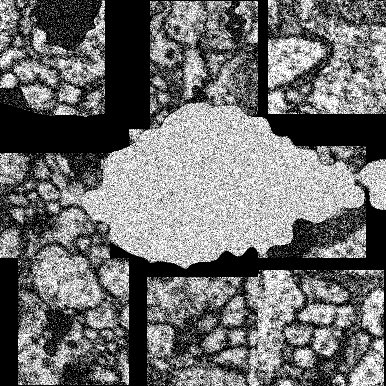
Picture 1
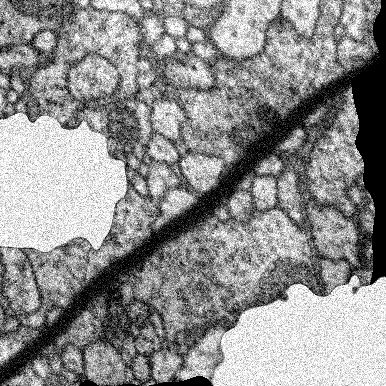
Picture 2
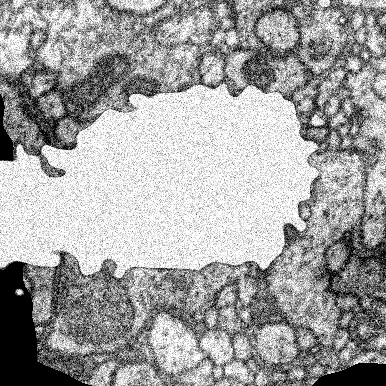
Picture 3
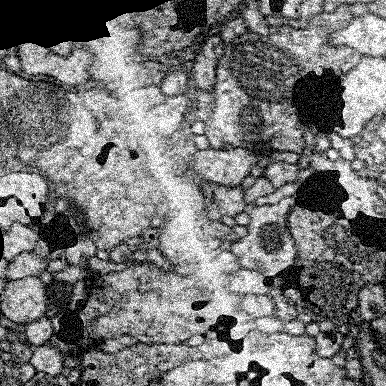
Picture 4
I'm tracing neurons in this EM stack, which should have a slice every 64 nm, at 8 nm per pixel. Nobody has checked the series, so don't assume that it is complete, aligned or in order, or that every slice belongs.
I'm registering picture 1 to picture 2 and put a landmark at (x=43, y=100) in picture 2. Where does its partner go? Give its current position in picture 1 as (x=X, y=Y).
(x=154, y=57)

